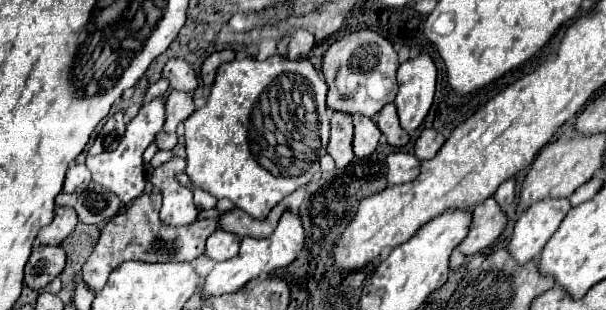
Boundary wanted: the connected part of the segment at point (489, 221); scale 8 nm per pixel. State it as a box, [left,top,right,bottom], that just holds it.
[459,197,507,255]

